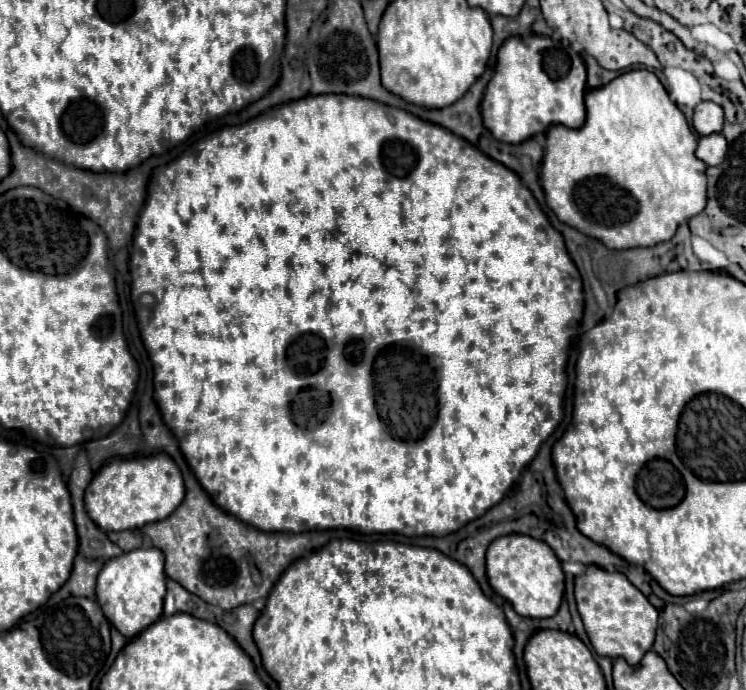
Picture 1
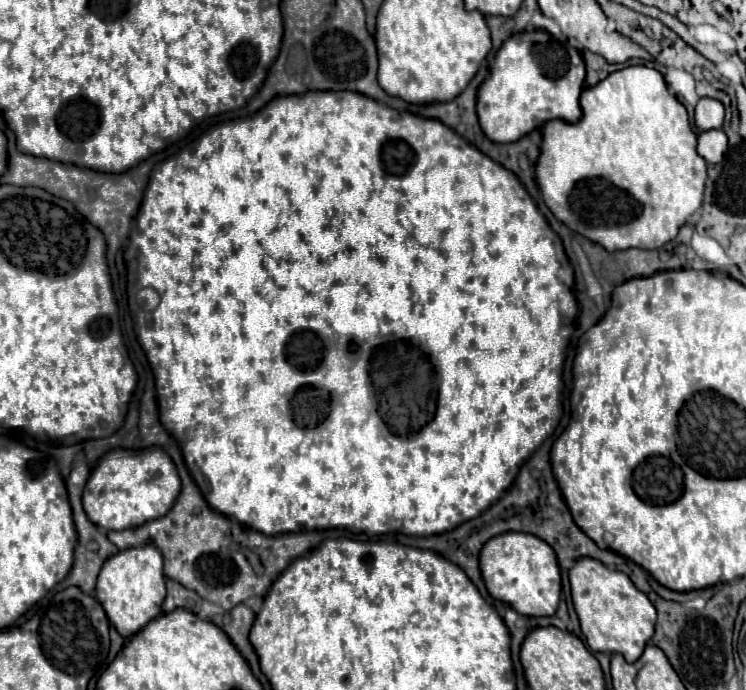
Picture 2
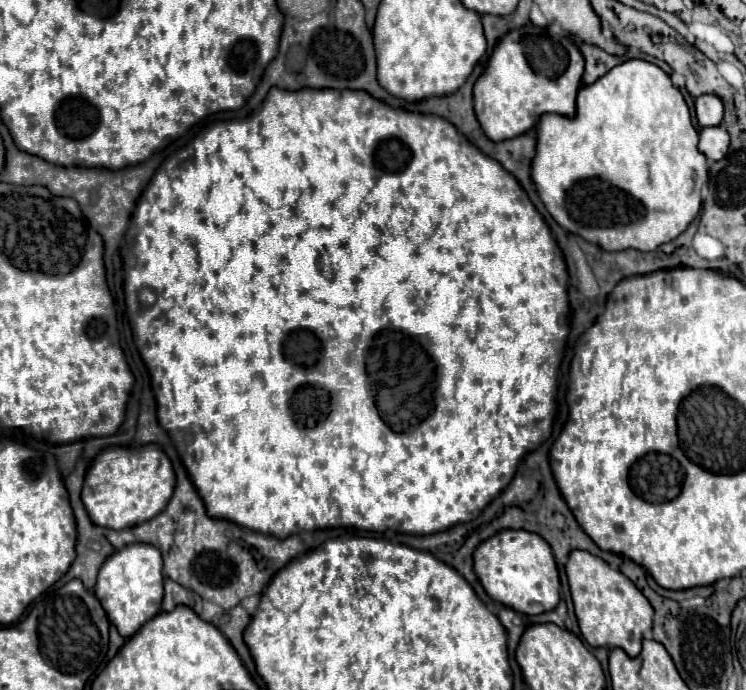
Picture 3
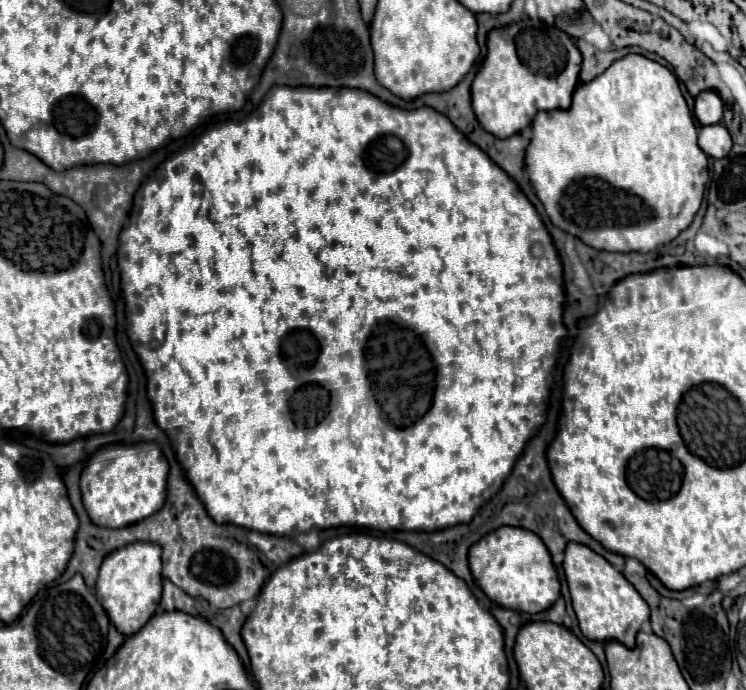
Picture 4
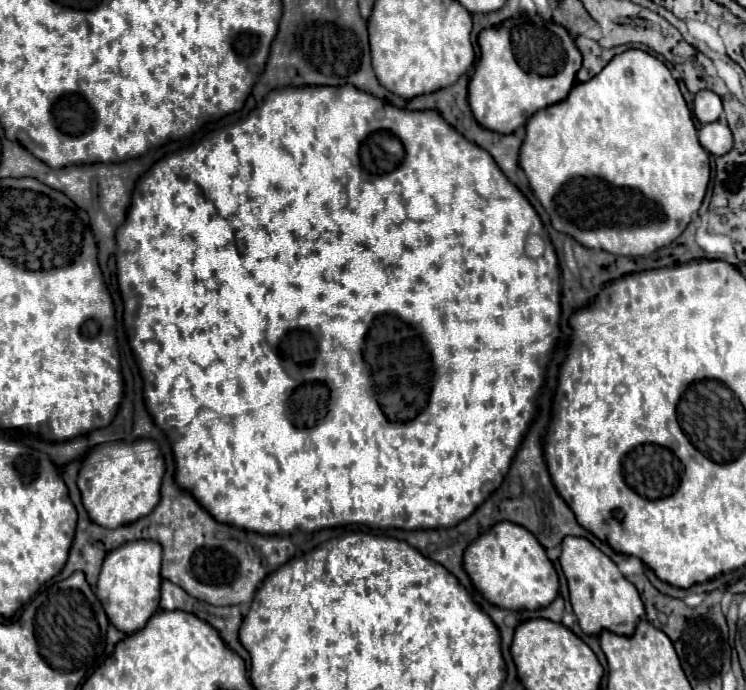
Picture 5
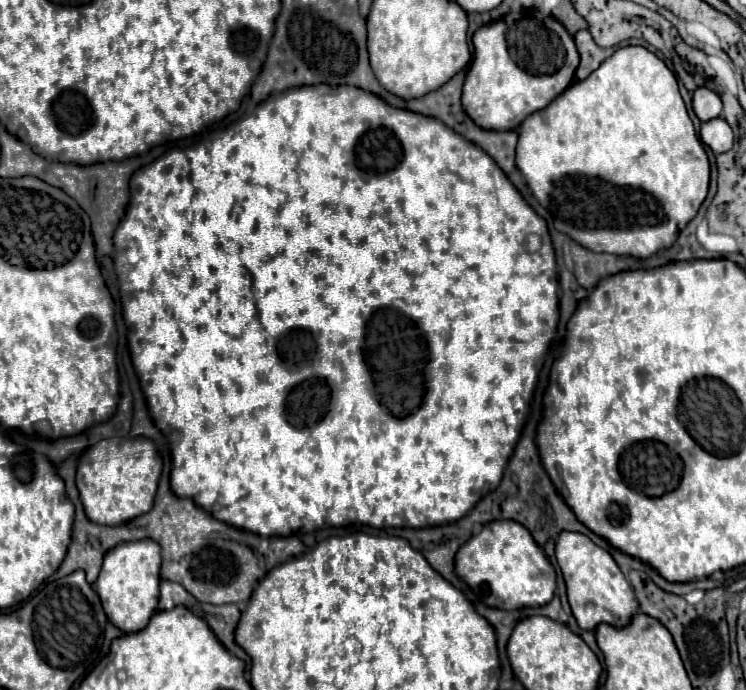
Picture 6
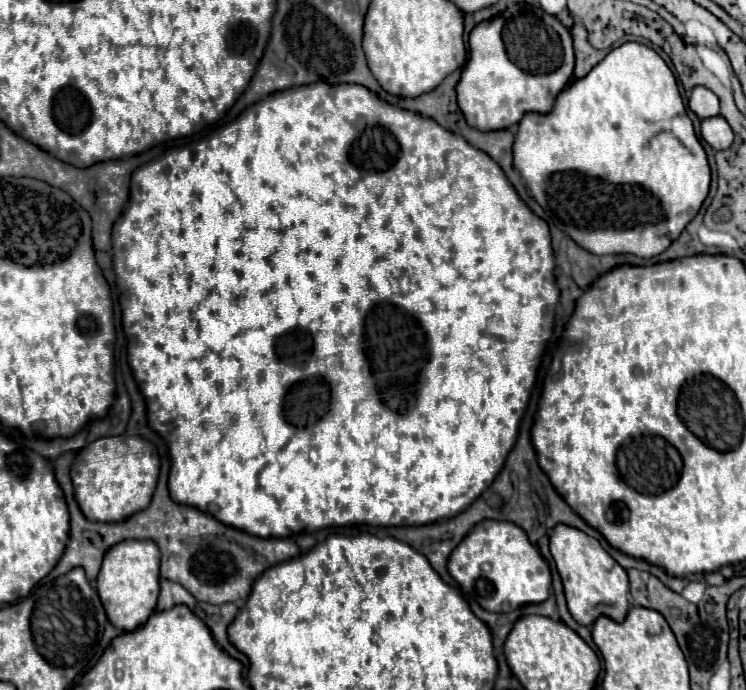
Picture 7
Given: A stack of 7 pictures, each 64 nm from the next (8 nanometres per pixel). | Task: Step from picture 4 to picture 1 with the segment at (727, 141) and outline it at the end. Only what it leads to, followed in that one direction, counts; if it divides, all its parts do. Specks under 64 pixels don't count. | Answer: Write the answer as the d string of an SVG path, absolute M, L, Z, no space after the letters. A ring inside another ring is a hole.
M710 134L702 136L696 148L696 156L706 164L706 166L718 166L724 156L726 156L726 140L722 134Z

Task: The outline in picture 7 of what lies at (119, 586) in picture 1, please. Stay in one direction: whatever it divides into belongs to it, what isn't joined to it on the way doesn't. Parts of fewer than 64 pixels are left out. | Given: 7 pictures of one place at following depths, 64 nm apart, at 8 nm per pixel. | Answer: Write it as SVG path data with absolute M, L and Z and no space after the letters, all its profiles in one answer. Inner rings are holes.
M124 540L112 546L102 562L102 570L96 580L96 590L104 604L108 620L124 630L132 632L148 620L156 608L158 600L158 580L160 580L160 550L152 540Z

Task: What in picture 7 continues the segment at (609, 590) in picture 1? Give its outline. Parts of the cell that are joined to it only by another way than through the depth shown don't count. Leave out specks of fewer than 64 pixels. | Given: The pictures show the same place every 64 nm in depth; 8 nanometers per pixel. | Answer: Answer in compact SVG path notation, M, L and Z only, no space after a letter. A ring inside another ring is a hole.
M560 524L552 530L550 552L564 584L568 610L578 624L592 626L600 616L608 616L614 622L624 622L630 610L628 576L626 570L600 546L598 540L576 528Z

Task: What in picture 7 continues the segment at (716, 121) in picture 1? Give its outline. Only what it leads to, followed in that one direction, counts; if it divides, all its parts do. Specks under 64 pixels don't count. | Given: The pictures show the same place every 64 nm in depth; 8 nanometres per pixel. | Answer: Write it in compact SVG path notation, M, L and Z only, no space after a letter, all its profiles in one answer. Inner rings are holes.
M696 86L692 90L688 106L700 120L706 120L706 118L712 118L712 116L720 114L720 100L718 100L718 96L712 90L704 88L704 86Z

